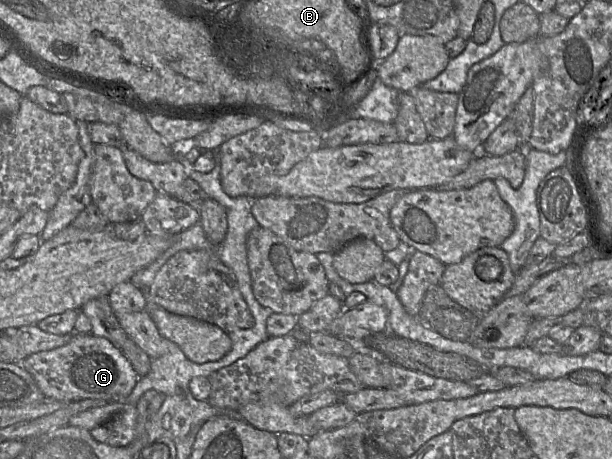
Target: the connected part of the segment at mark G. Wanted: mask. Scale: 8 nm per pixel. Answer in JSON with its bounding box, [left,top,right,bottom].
[20,333,139,403]

